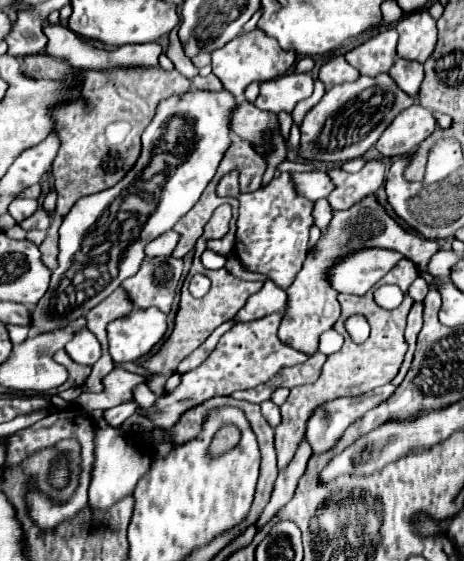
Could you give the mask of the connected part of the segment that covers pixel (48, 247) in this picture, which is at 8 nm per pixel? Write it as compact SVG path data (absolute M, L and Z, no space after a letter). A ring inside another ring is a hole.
M160 66L156 68L116 68L108 72L84 72L84 86L82 98L74 104L64 104L62 108L54 110L54 120L58 136L60 136L60 150L52 164L54 176L54 190L58 192L56 210L52 216L52 224L48 228L48 238L40 244L42 262L54 270L58 266L58 228L70 208L76 204L78 198L102 192L122 176L130 166L136 164L138 152L142 150L140 136L146 130L144 126L150 124L158 104L170 96L182 96L190 92L190 80L184 78L180 72L164 72ZM84 102L90 102L90 112L84 108ZM112 122L128 122L130 132L122 144L108 144L106 140L106 126Z

